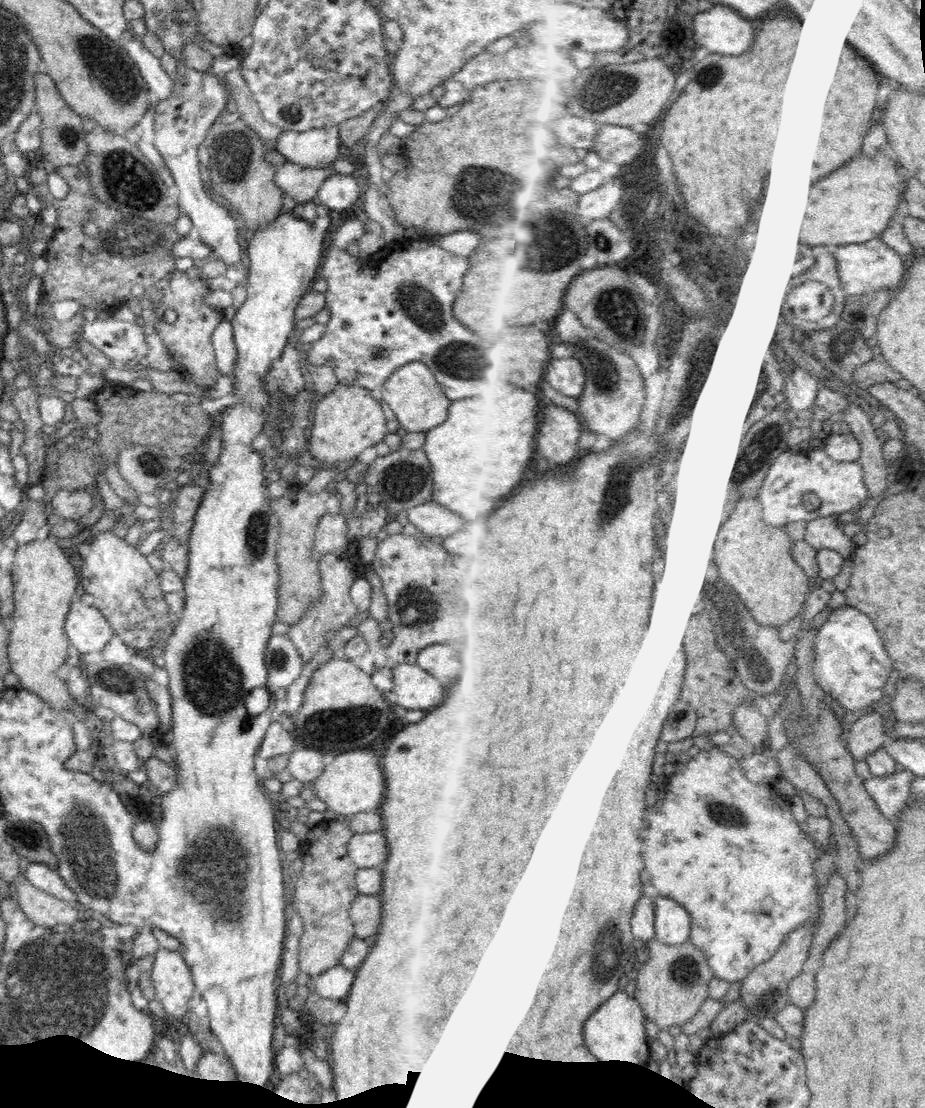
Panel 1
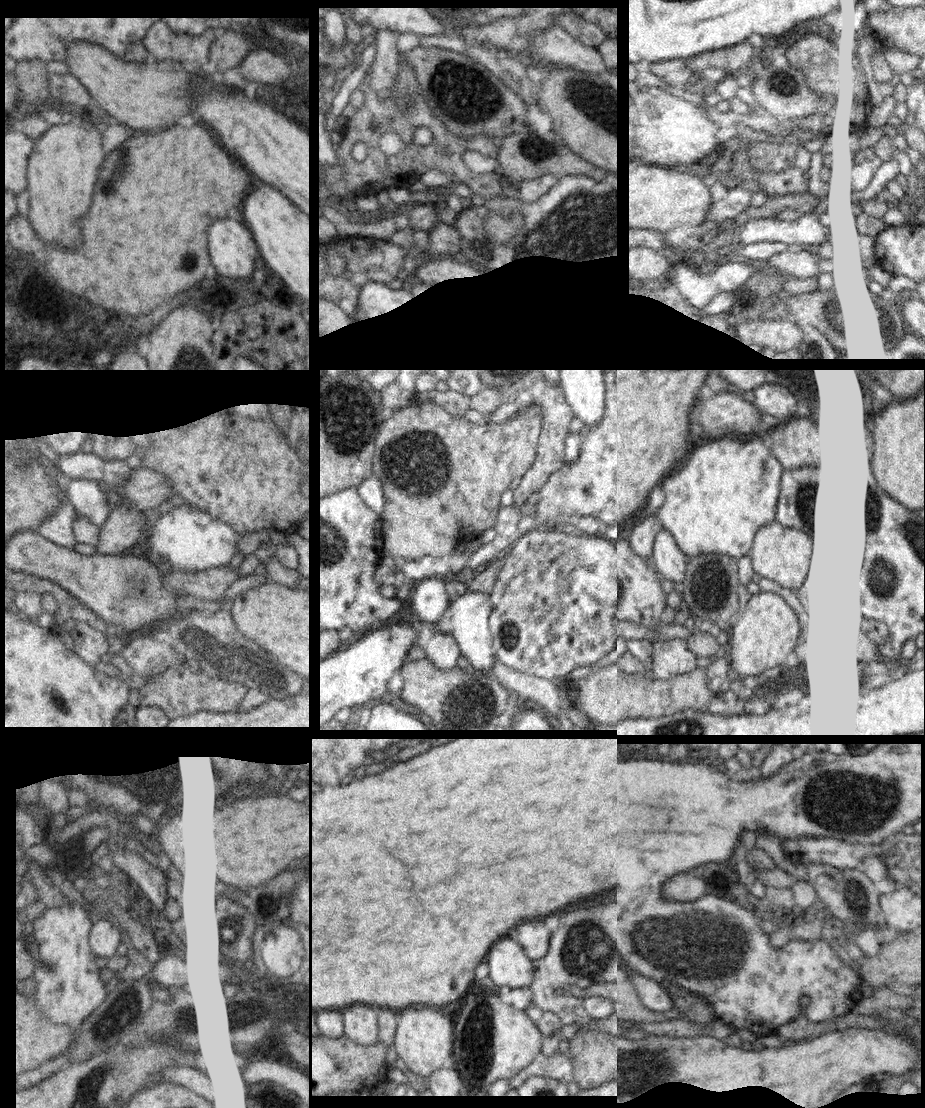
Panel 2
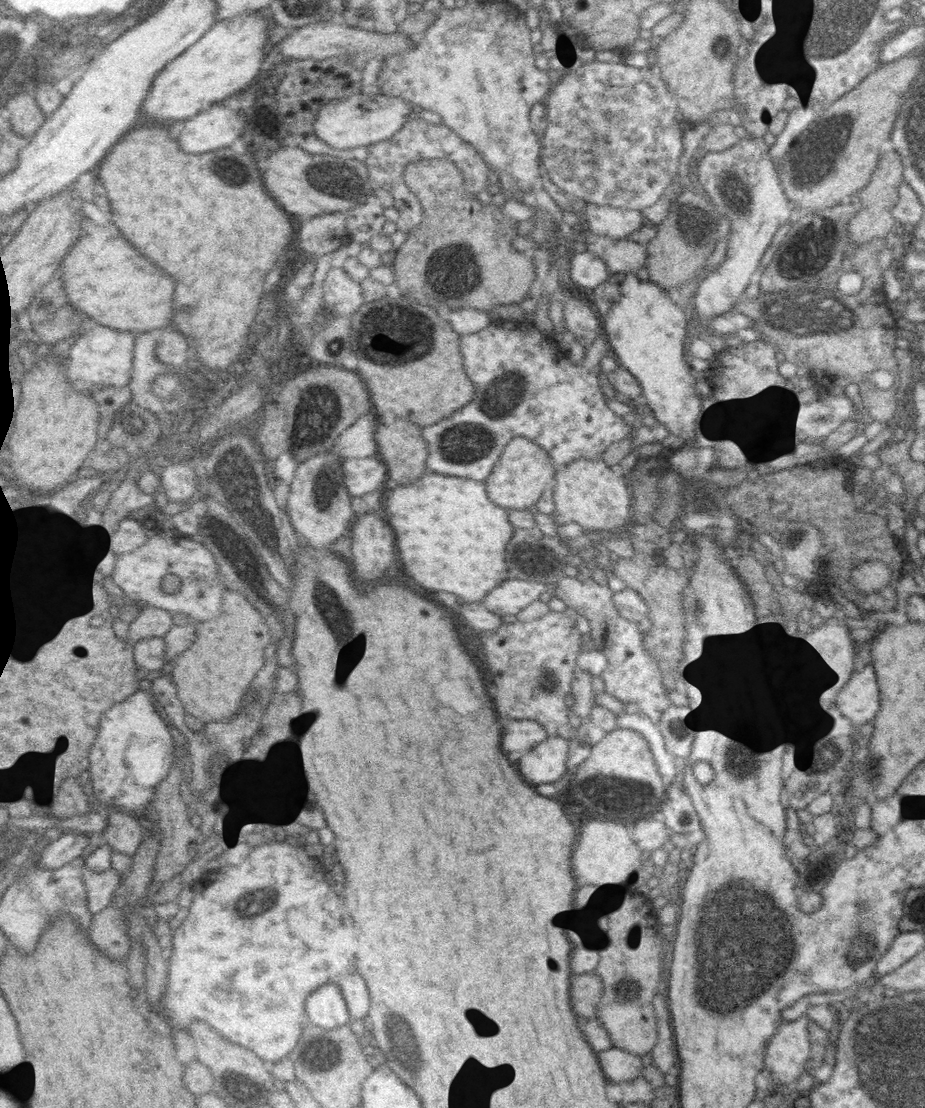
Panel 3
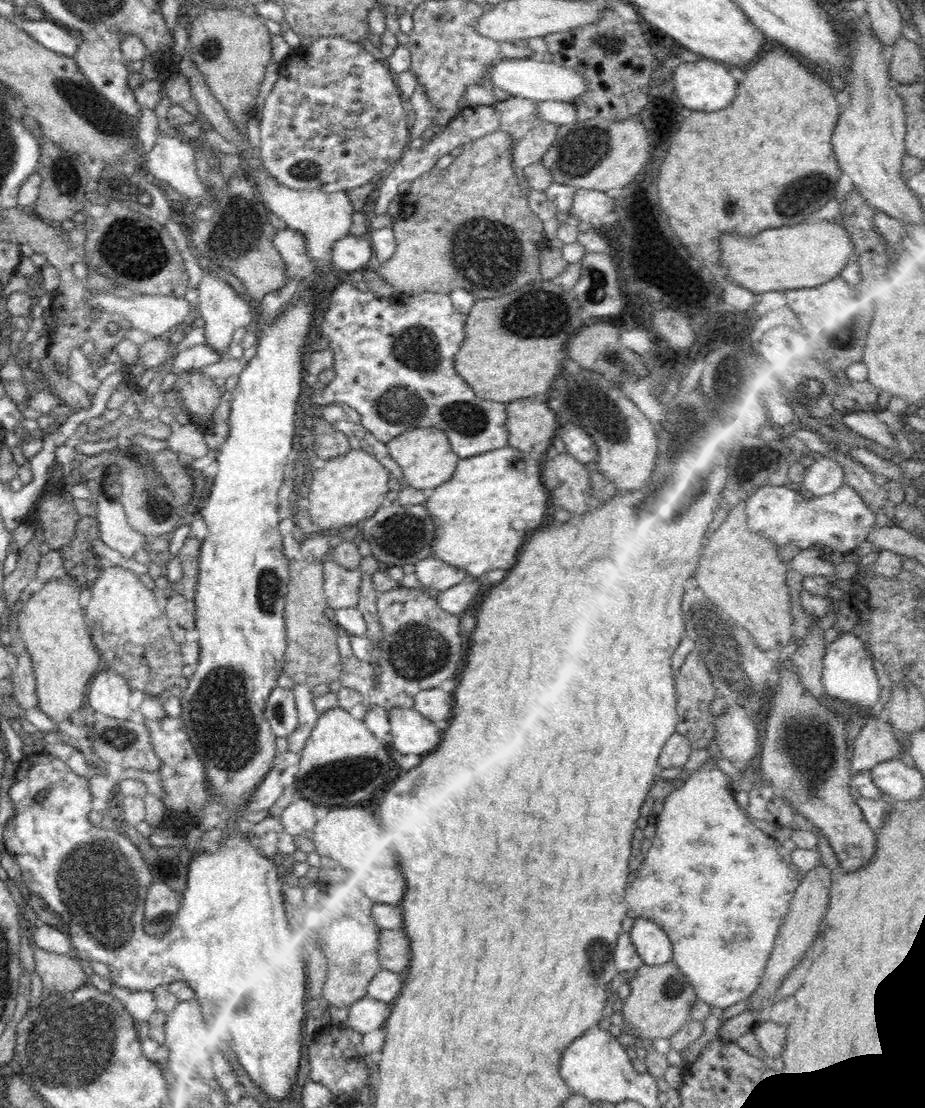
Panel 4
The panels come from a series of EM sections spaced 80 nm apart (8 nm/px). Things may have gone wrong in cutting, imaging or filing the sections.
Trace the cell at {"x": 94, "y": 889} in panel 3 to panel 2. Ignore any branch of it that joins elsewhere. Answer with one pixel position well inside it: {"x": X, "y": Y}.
{"x": 58, "y": 528}

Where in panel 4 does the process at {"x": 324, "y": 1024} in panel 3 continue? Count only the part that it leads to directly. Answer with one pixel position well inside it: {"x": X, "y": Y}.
{"x": 653, "y": 946}

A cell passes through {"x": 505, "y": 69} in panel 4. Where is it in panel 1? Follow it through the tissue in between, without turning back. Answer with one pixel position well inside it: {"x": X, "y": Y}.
{"x": 573, "y": 26}

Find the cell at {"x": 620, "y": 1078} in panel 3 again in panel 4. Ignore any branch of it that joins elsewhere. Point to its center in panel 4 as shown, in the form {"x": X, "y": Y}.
{"x": 367, "y": 1014}

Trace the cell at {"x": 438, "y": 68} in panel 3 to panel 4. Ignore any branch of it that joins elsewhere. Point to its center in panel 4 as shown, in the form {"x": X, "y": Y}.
{"x": 448, "y": 55}

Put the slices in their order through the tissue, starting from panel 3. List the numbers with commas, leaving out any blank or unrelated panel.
3, 1, 2, 4

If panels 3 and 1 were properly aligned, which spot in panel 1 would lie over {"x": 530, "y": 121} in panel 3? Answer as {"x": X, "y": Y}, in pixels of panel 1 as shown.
{"x": 399, "y": 40}

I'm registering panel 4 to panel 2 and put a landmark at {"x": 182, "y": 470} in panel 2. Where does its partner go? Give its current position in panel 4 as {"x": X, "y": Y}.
{"x": 921, "y": 685}

